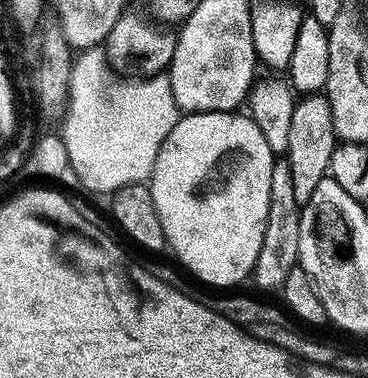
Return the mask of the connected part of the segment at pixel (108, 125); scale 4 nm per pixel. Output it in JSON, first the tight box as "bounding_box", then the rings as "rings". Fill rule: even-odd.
{"bounding_box":[58,47,182,194],"rings":[[[99,47],[81,51],[79,55],[75,57],[72,66],[72,83],[68,92],[67,111],[64,113],[62,123],[59,125],[61,128],[58,128],[58,135],[64,141],[68,160],[72,164],[74,171],[77,172],[81,185],[83,185],[85,189],[88,187],[92,192],[105,192],[105,194],[117,192],[119,188],[126,186],[127,184],[145,183],[145,181],[151,177],[152,167],[158,158],[158,150],[162,146],[162,142],[166,142],[166,134],[170,134],[170,130],[182,115],[180,109],[177,108],[176,103],[174,102],[174,94],[170,90],[170,82],[168,81],[167,75],[157,74],[147,78],[128,78],[132,80],[110,81],[112,75],[114,75],[113,69],[110,67],[103,51],[101,51]]]}

